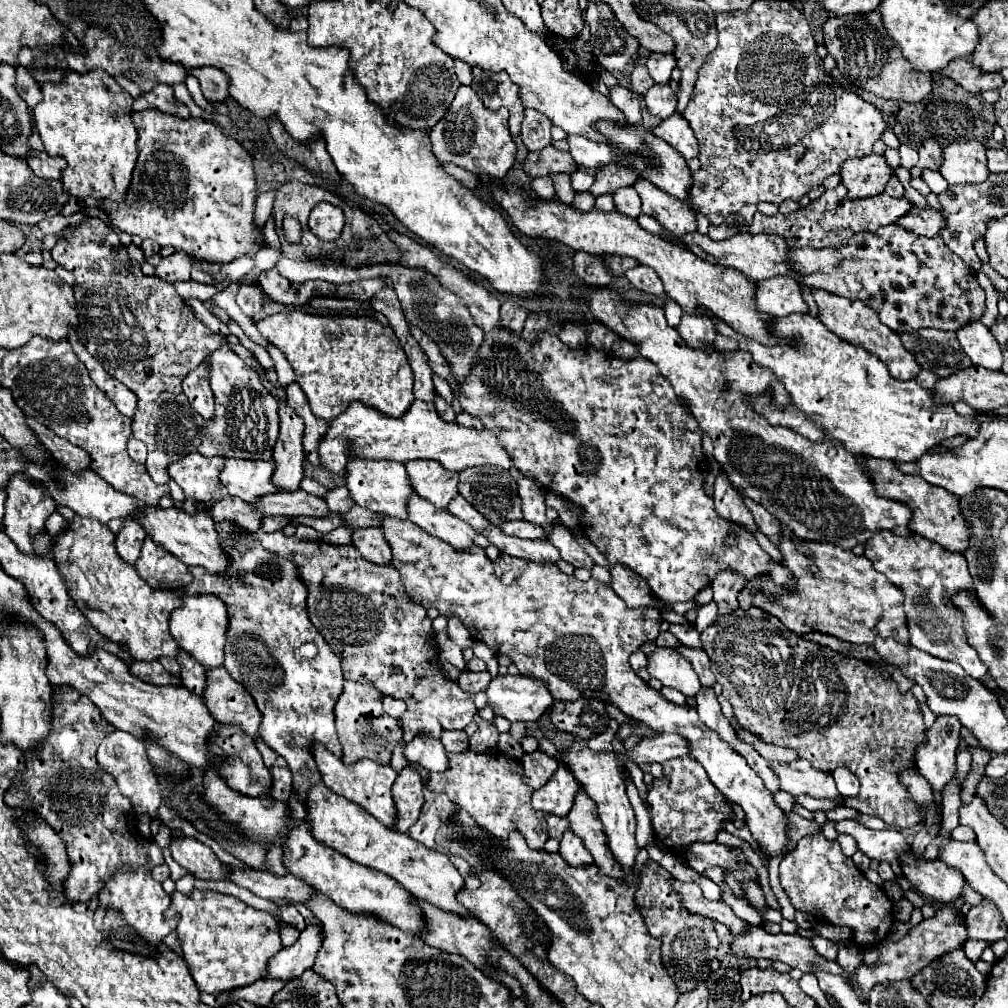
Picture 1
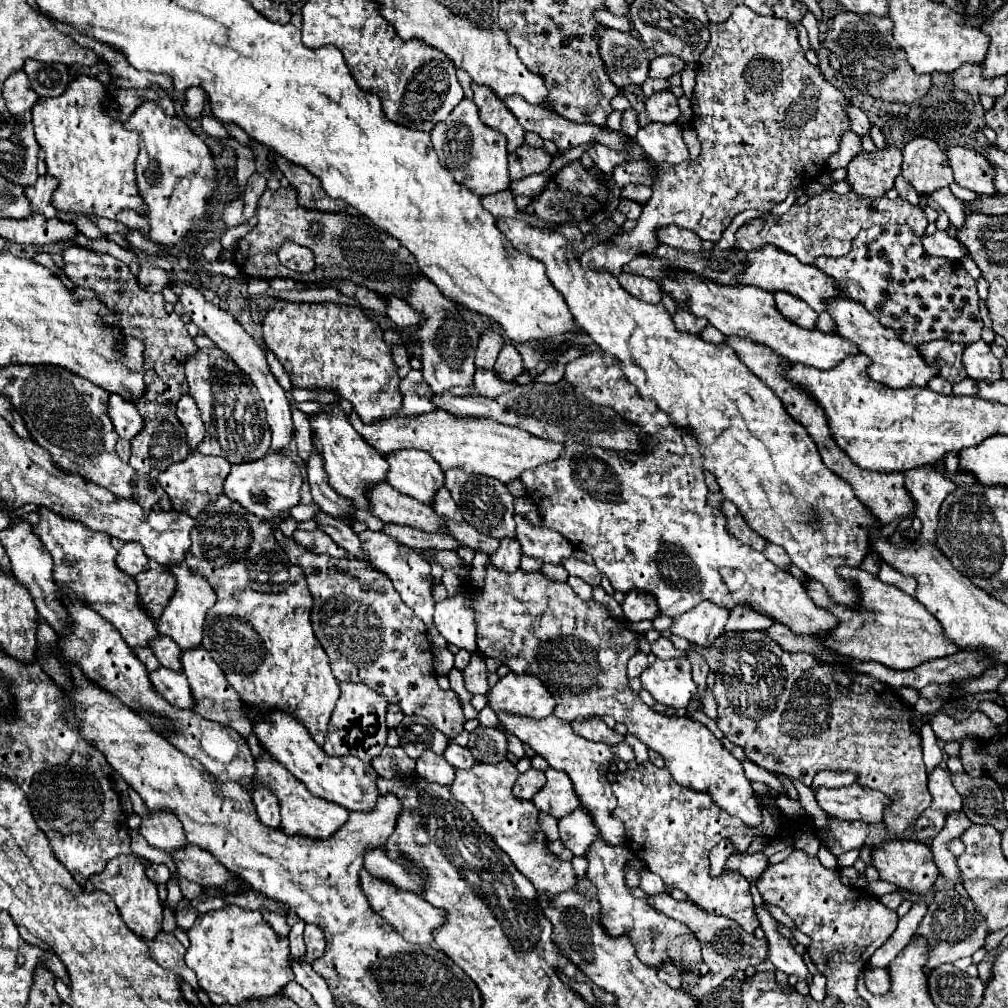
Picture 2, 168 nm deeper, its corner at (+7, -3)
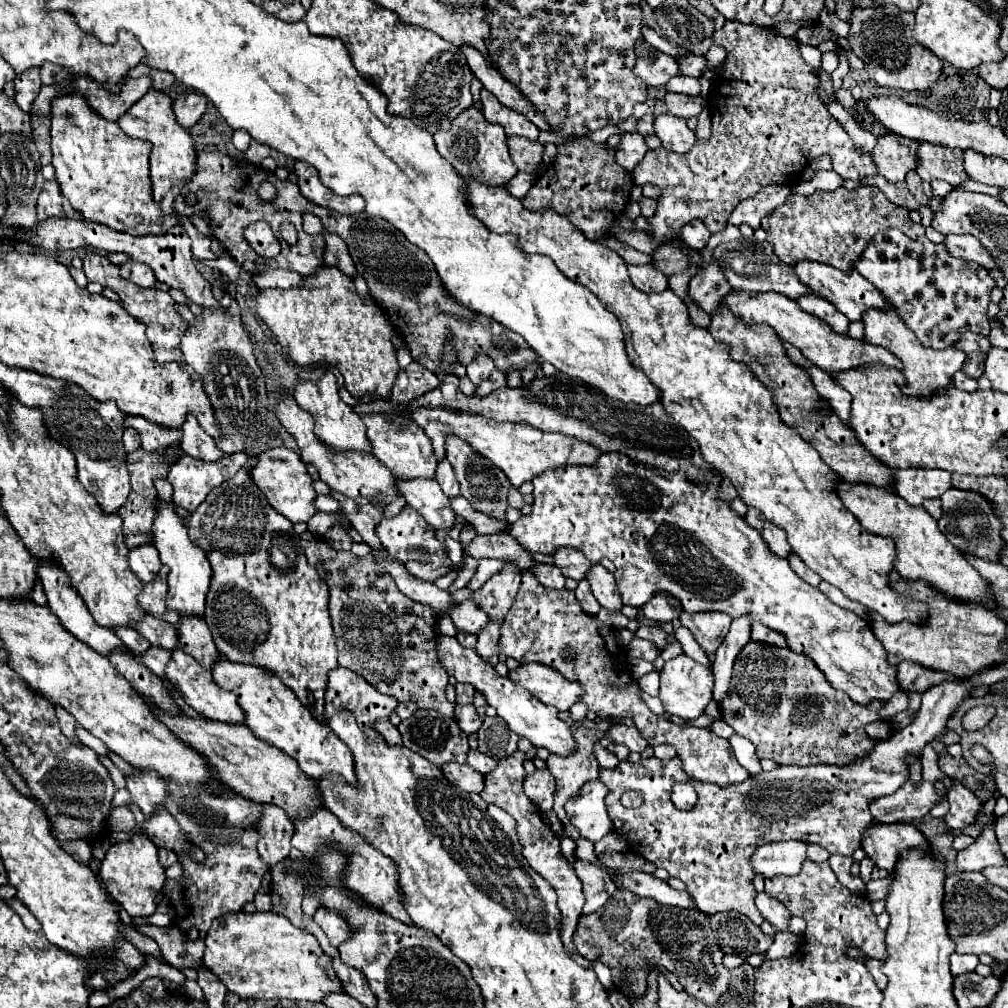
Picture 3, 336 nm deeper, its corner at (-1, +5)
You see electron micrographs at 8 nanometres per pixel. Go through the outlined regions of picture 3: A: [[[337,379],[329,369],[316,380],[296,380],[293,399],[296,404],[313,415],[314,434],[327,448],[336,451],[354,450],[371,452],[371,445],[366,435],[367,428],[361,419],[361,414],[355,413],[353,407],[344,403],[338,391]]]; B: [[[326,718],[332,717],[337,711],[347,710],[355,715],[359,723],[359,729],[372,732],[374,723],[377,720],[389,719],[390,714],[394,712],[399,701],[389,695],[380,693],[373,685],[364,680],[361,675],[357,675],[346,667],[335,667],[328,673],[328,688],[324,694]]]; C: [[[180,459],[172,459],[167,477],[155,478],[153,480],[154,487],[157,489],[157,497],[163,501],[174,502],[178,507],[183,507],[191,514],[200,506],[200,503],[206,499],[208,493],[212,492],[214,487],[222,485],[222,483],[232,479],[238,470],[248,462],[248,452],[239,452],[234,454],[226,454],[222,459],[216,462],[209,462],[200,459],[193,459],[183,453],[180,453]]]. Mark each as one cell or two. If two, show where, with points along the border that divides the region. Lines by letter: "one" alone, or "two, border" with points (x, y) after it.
A: one
B: one
C: two, border (166, 478), (173, 490), (171, 495), (172, 501)

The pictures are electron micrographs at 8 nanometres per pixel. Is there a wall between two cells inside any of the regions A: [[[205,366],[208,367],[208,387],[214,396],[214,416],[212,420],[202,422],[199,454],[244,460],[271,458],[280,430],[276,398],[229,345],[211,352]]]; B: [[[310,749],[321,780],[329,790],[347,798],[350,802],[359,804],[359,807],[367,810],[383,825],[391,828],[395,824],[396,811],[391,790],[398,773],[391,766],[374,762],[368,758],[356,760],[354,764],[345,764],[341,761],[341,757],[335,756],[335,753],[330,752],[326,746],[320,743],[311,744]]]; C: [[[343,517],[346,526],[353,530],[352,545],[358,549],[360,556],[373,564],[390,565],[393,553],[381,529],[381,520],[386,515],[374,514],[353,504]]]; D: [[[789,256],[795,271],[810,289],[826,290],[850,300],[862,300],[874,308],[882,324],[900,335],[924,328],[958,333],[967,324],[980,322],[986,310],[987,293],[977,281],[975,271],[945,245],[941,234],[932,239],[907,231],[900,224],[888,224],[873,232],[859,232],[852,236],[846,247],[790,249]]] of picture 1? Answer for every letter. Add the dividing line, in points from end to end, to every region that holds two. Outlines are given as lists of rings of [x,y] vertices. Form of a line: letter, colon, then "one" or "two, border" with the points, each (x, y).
A: one
B: one
C: two, border (380, 528), (378, 526), (366, 526), (353, 530)
D: one

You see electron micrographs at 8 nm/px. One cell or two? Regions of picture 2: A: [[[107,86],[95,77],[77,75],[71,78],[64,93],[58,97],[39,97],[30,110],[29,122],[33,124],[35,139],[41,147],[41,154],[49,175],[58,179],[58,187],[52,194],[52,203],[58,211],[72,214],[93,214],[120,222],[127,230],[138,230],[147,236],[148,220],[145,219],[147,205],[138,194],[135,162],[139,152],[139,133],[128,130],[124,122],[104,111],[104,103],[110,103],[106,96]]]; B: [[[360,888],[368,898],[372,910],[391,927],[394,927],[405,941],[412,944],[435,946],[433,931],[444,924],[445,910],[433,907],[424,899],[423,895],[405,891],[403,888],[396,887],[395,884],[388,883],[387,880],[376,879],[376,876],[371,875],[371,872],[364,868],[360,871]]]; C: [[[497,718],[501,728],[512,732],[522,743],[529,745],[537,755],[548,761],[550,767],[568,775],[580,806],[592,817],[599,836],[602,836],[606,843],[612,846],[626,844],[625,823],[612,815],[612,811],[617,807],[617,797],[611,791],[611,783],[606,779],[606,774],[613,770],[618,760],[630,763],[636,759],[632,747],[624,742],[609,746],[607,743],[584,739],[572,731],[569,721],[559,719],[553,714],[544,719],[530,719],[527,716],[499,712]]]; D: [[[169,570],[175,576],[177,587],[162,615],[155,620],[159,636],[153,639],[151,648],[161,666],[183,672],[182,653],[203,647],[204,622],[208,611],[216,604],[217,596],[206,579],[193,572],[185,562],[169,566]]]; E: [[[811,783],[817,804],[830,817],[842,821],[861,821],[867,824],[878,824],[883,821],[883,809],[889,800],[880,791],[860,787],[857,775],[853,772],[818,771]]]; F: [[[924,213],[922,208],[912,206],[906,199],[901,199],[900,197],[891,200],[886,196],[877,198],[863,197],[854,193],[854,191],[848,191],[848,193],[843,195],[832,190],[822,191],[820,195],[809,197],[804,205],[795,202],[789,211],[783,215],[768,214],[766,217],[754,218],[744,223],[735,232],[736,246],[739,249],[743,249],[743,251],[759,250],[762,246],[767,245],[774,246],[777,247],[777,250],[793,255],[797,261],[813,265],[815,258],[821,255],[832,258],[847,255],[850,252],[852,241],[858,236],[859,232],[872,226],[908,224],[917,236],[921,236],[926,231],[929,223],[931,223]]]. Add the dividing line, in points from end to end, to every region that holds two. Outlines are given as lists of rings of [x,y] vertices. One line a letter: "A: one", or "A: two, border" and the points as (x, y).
A: one
B: one
C: one
D: two, border (159, 635), (163, 634), (169, 637), (182, 652)
E: two, border (857, 782), (837, 788), (829, 788), (823, 785), (812, 788)
F: one

